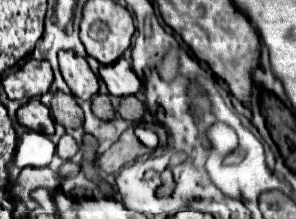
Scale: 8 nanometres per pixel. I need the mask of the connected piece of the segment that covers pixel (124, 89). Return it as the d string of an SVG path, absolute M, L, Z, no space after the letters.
M119 58L117 62L113 62L109 66L101 66L99 76L103 78L103 82L107 84L109 94L113 94L113 96L137 94L139 88L141 88L141 80L133 72L131 64L123 58Z

